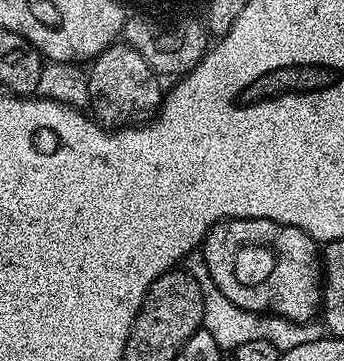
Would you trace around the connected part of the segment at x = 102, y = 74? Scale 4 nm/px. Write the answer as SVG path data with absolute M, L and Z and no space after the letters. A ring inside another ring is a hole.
M122 42L113 43L100 56L90 61L88 75L88 88L91 91L90 111L94 119L104 126L135 126L140 122L146 122L160 111L165 99L165 88L159 83L160 77L151 69L149 62L145 62L145 58L137 54L135 48Z

